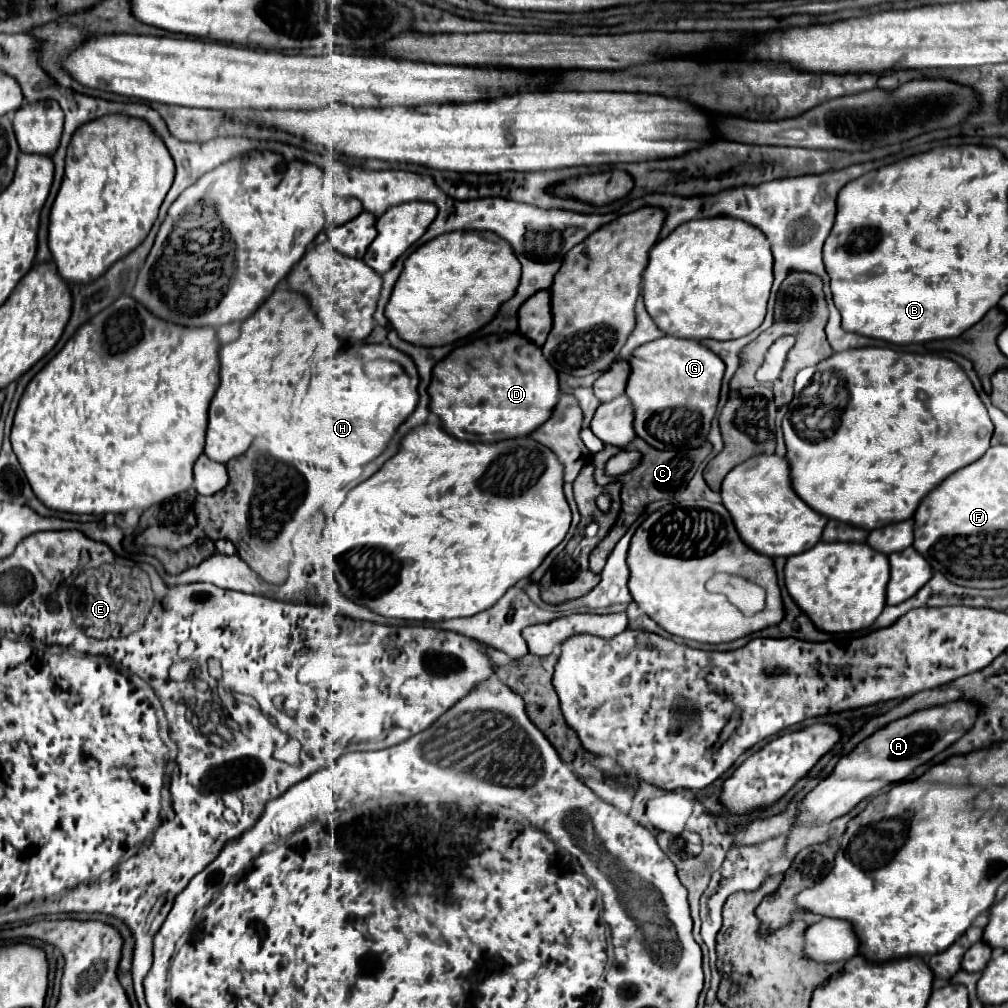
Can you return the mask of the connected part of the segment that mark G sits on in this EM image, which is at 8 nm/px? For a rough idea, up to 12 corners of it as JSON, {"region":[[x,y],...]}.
{"region":[[662,337],[634,349],[626,397],[656,449],[694,449],[724,361]]}

